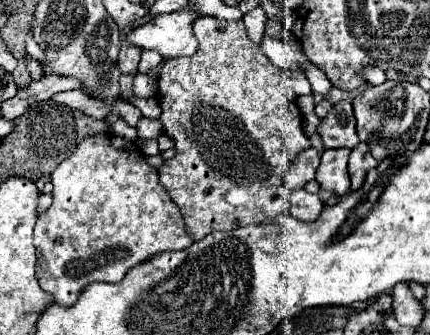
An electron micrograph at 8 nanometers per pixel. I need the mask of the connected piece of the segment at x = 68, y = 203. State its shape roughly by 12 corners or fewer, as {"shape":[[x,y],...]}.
{"shape":[[137,144],[55,168],[37,278],[61,306],[193,244]]}

